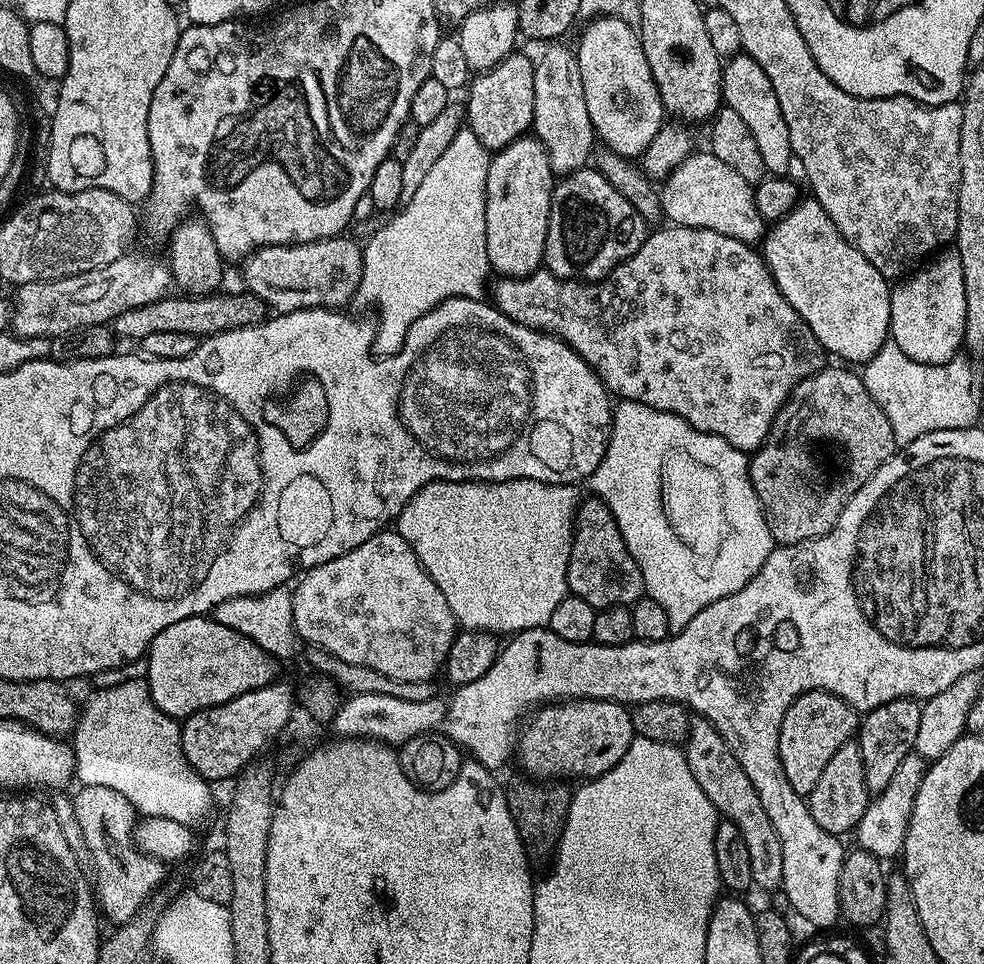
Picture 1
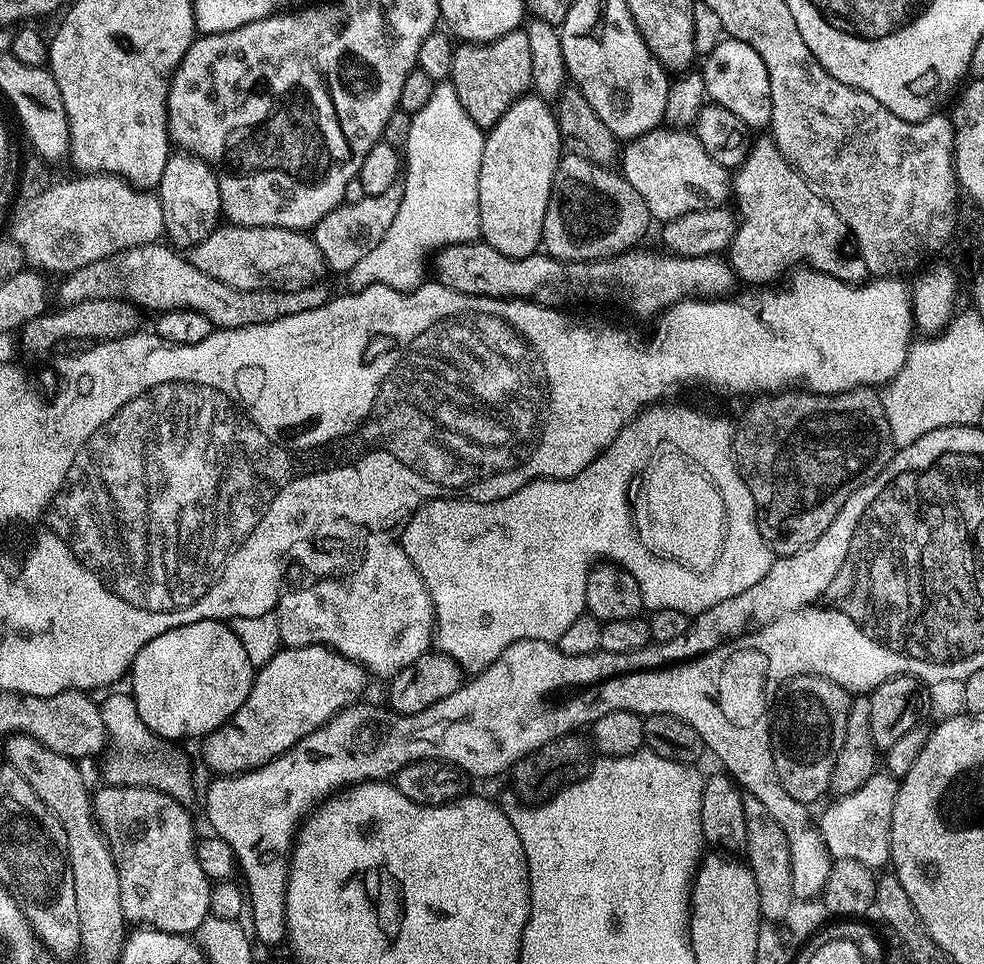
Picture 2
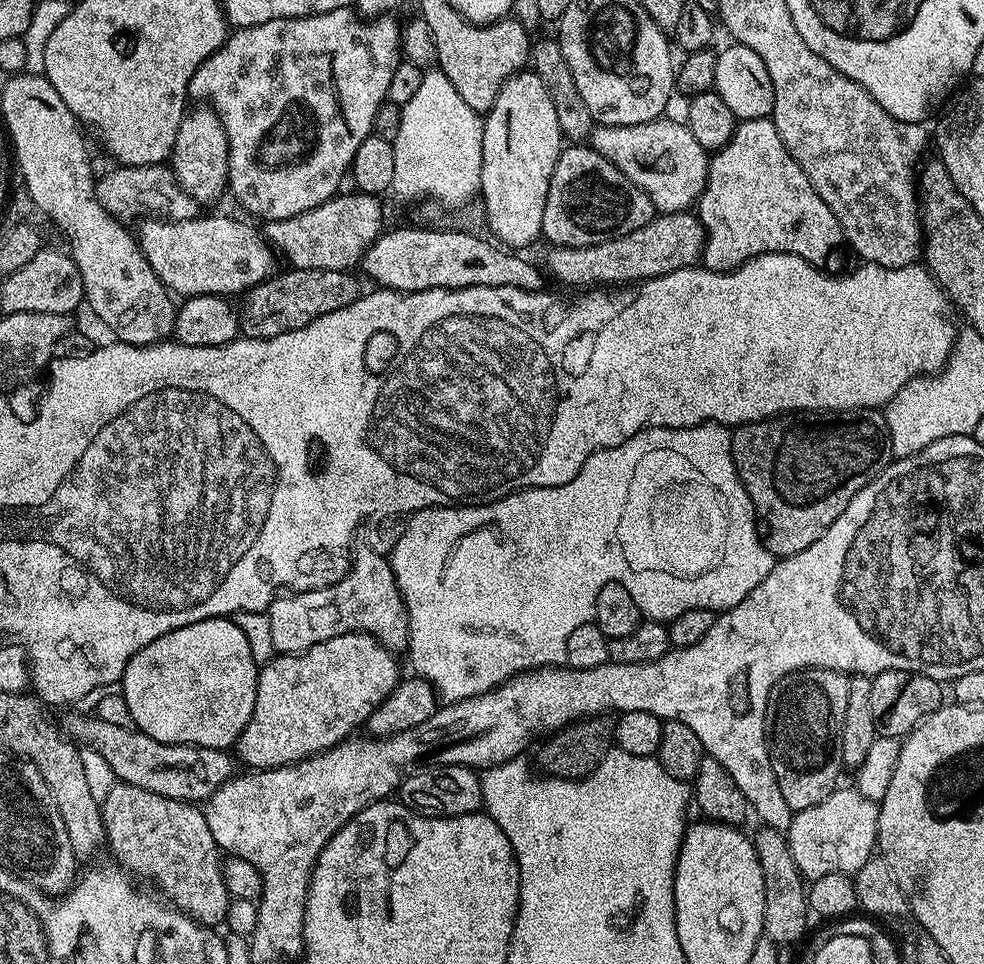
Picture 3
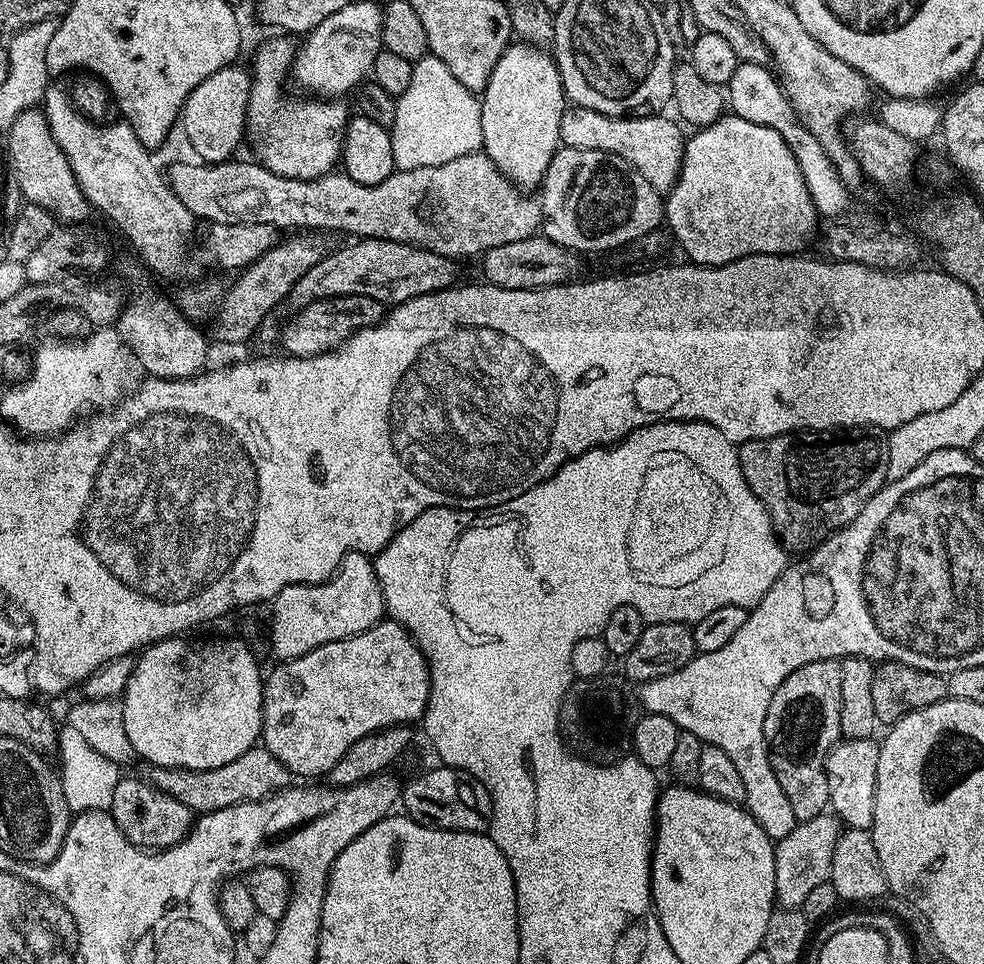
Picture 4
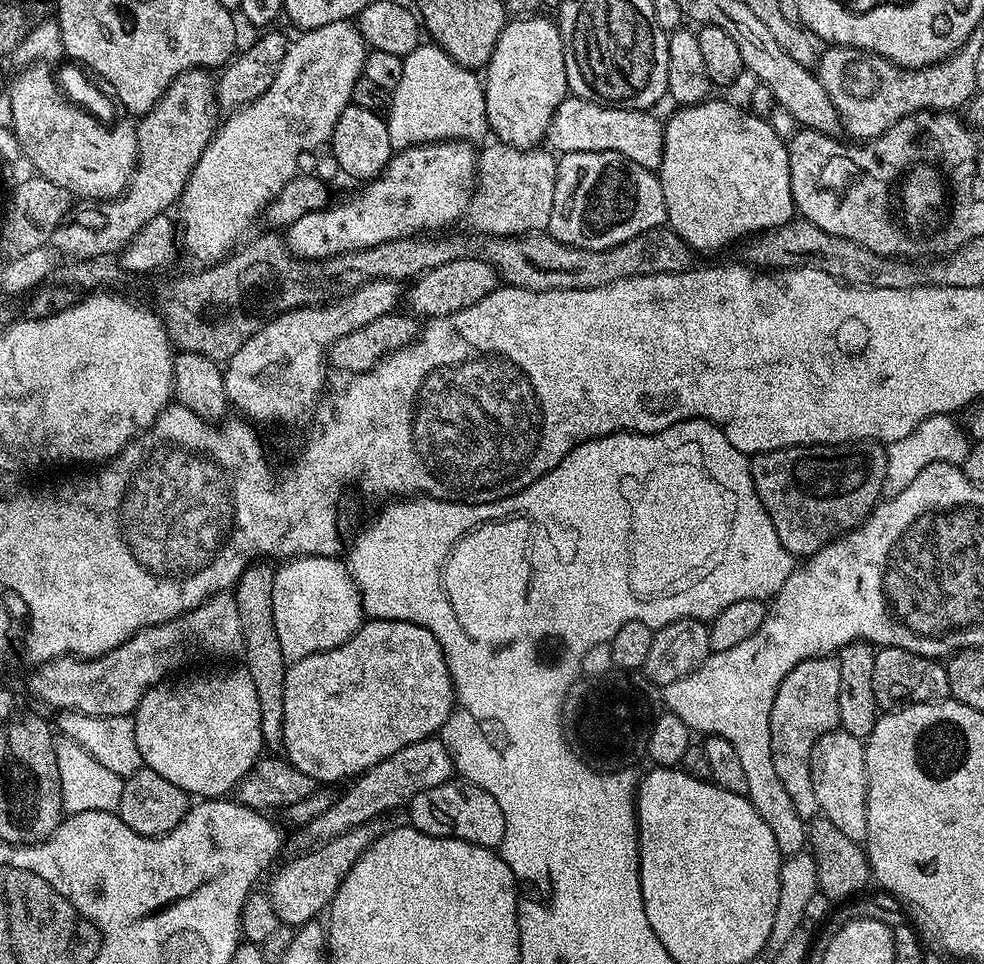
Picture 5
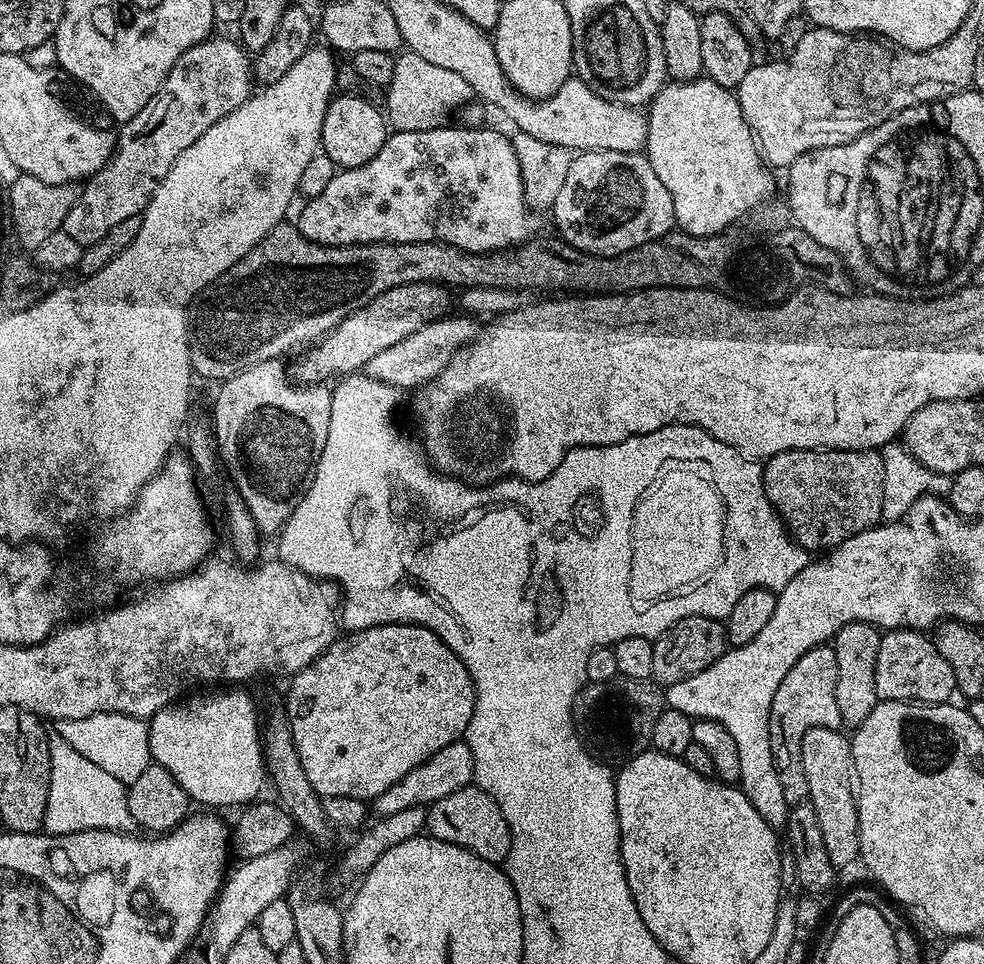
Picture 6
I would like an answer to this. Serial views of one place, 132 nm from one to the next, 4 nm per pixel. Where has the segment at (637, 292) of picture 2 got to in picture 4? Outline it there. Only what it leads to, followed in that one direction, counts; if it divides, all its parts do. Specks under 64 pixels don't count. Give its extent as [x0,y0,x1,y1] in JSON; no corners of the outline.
[288,239,457,306]

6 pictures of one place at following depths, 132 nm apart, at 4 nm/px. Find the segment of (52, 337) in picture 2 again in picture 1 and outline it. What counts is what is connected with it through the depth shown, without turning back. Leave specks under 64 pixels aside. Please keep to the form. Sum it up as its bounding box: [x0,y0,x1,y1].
[110,290,266,342]

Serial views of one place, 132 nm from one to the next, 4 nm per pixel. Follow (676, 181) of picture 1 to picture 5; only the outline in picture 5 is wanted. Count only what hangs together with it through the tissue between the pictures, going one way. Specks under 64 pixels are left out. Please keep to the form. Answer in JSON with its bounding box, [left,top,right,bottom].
[546,94,664,170]

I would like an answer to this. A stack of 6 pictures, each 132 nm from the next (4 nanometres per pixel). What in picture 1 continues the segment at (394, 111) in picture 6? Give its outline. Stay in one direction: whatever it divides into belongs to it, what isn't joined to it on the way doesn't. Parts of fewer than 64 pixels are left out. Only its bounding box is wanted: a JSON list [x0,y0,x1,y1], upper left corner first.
[355,126,490,357]

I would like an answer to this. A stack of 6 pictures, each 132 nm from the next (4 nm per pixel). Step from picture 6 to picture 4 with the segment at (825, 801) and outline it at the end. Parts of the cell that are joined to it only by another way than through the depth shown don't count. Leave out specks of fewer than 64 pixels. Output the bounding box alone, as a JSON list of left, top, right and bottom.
[824,739,880,829]

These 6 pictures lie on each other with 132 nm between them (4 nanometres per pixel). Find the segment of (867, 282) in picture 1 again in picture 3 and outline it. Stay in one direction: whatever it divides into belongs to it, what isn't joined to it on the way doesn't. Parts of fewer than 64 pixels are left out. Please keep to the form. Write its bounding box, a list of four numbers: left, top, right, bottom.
[698,118,845,272]

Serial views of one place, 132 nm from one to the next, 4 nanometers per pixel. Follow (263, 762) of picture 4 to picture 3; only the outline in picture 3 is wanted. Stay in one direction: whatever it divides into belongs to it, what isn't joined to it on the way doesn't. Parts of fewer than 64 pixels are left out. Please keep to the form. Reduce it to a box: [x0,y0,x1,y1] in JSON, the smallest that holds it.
[62,714,238,802]

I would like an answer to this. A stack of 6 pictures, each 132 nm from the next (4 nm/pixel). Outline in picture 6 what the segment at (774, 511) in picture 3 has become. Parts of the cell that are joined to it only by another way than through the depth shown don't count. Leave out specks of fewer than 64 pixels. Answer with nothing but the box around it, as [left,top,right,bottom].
[762,448,884,554]

